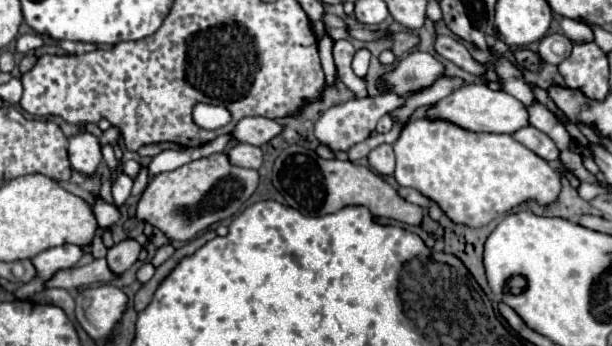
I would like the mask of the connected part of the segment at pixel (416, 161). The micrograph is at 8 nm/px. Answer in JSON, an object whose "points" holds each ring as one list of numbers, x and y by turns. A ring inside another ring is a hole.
{"points":[[417,118,401,130,401,136,393,144,393,148,397,156,397,184,419,190,423,196,431,198,451,222,469,228,487,226,497,216,507,214,527,200,535,200,539,206,549,206,561,192,561,176,557,174,557,170,553,170,543,158,513,140,509,134,477,134,449,122,431,122,427,118]]}

